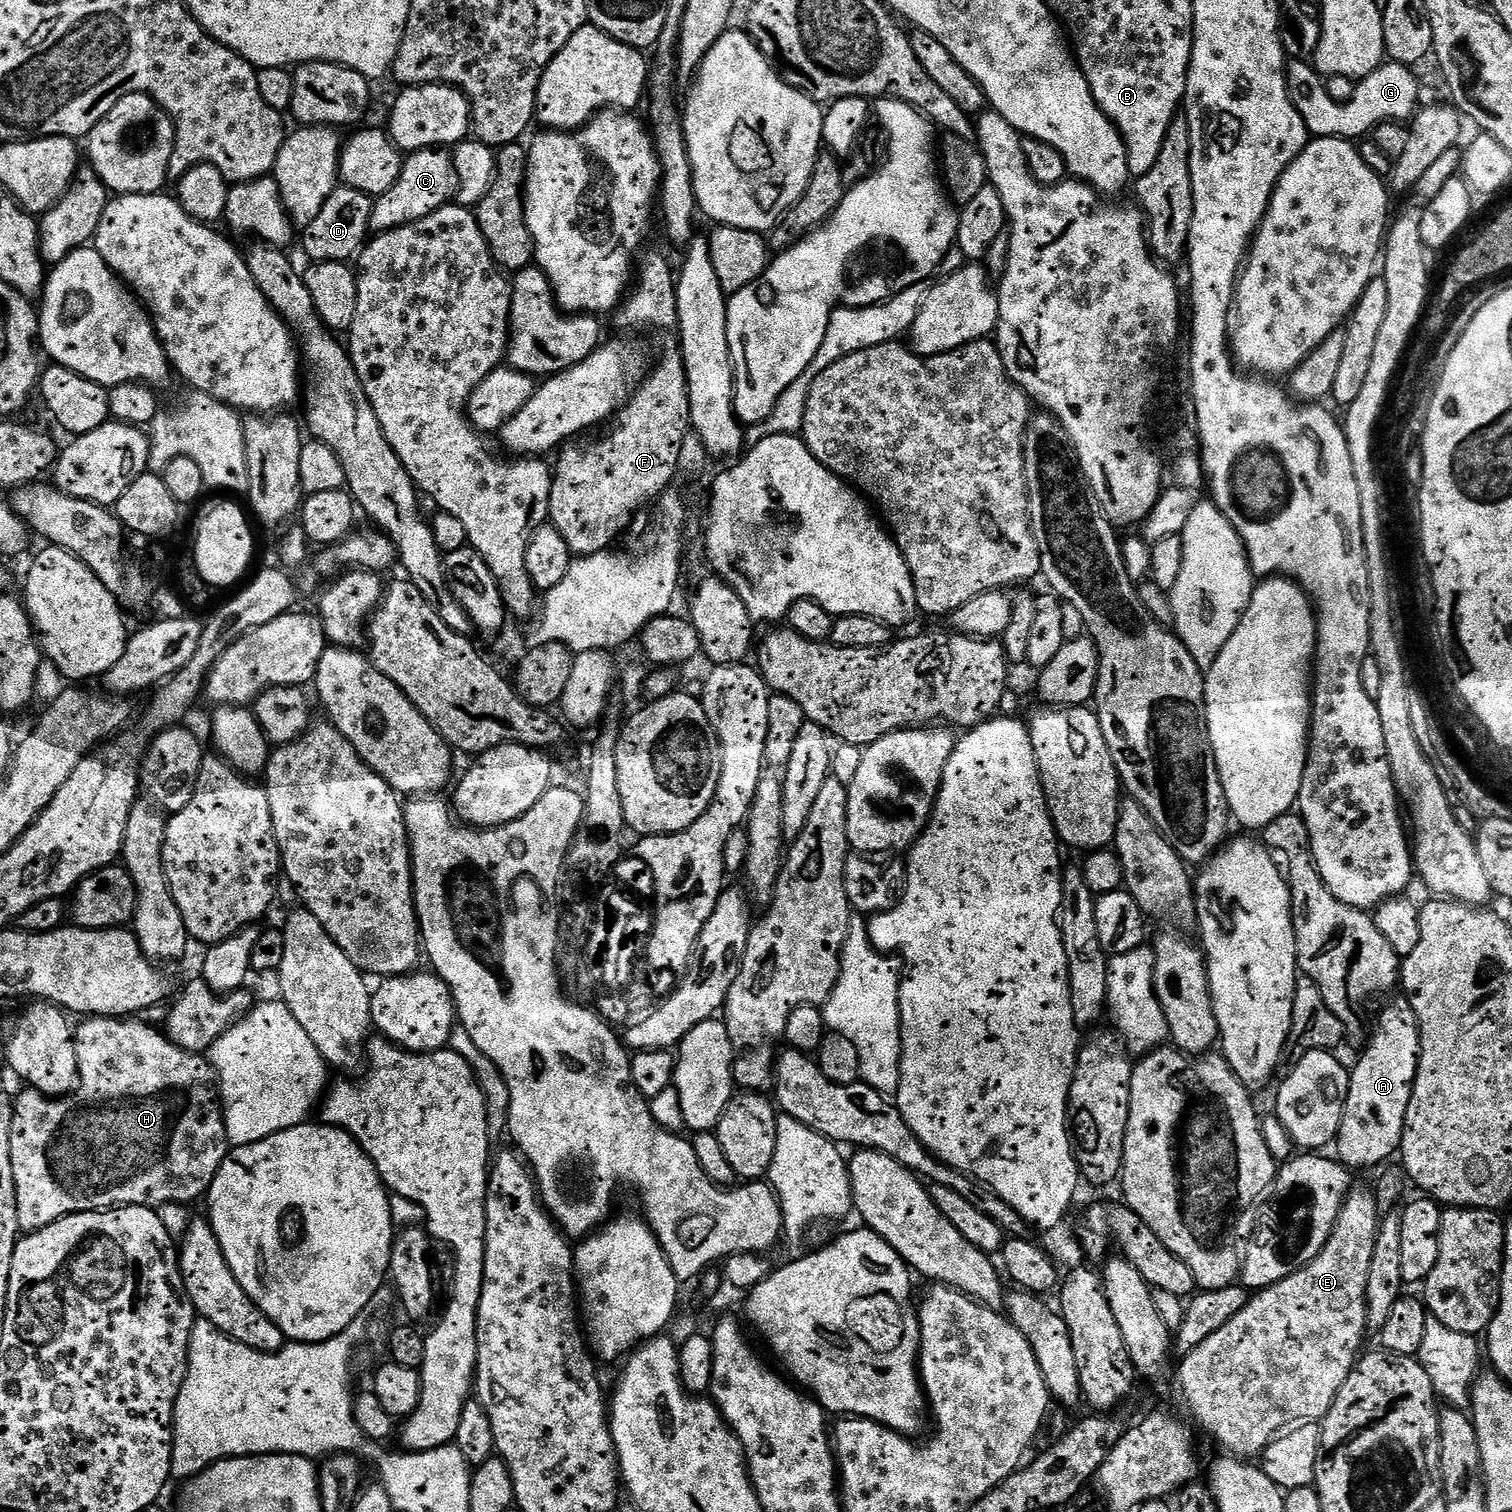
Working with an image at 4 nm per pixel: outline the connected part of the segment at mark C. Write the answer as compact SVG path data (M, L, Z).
M423 148L404 156L402 174L398 182L386 190L386 194L375 197L370 218L370 229L379 234L401 228L407 224L426 218L426 214L434 214L439 208L457 199L460 191L458 170L454 170L451 151L444 148Z

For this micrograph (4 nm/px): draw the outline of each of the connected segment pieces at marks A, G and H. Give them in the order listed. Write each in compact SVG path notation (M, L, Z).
M1399 999L1381 1010L1380 1017L1376 1020L1376 1032L1374 1028L1370 1043L1363 1049L1365 1050L1364 1057L1357 1062L1356 1069L1354 1067L1351 1069L1348 1078L1348 1097L1342 1114L1340 1132L1334 1141L1334 1149L1336 1148L1335 1155L1339 1163L1352 1170L1368 1168L1371 1164L1383 1165L1391 1161L1391 1156L1395 1157L1400 1151L1406 1110L1410 1106L1410 1094L1420 1061L1420 1028L1416 1025L1416 1015L1407 999Z
M1288 60L1284 77L1290 102L1298 110L1302 122L1306 122L1313 137L1364 138L1387 120L1404 122L1417 111L1416 99L1420 96L1420 84L1412 72L1415 71L1411 67L1385 62L1357 83L1354 98L1344 104L1334 102L1330 94L1326 94L1324 80L1307 60Z
M94 1016L91 1018L81 1019L74 1028L74 1039L76 1041L76 1058L78 1060L78 1070L80 1071L80 1083L77 1084L75 1092L71 1092L69 1096L53 1098L51 1096L43 1096L40 1092L34 1091L30 1087L23 1089L21 1096L15 1097L12 1109L14 1110L14 1118L10 1126L10 1166L14 1170L14 1190L16 1191L16 1209L18 1210L18 1226L21 1233L37 1232L42 1230L47 1224L58 1222L64 1216L69 1216L75 1212L98 1212L106 1208L119 1208L127 1206L130 1208L151 1208L153 1210L163 1209L167 1205L187 1204L195 1205L195 1200L207 1197L210 1186L214 1182L214 1178L218 1174L218 1170L222 1166L222 1162L228 1157L230 1145L228 1143L228 1135L226 1134L226 1126L224 1125L224 1110L220 1102L220 1085L216 1083L216 1071L213 1070L211 1063L203 1055L187 1052L178 1046L174 1046L174 1042L168 1039L167 1035L159 1027L151 1028L148 1024L143 1024L140 1018L113 1018L110 1016Z

